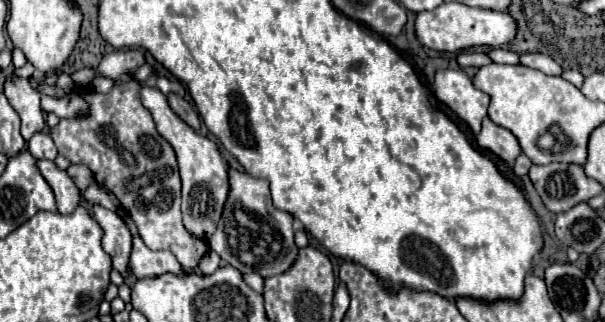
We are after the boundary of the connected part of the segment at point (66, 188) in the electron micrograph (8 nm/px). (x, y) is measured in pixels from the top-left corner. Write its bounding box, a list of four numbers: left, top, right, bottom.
[38,160,82,214]

